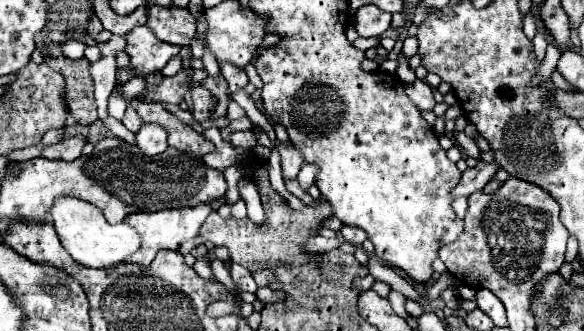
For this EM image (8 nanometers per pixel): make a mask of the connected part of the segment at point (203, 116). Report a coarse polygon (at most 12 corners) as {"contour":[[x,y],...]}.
{"contour":[[200,85],[190,89],[196,121],[210,117],[212,93]]}

